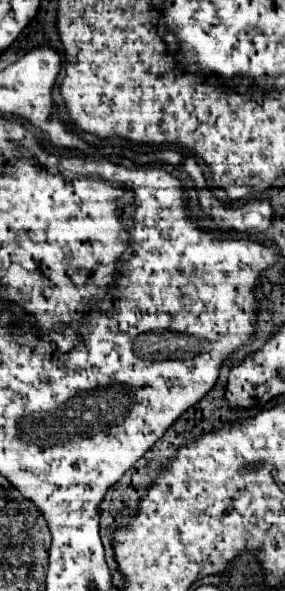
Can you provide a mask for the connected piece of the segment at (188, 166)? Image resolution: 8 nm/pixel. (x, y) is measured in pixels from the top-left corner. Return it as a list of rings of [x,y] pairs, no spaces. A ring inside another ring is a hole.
[[[188,157],[182,164],[184,171],[190,175],[191,179],[197,186],[208,186],[207,182],[200,170],[200,167],[194,157]]]

